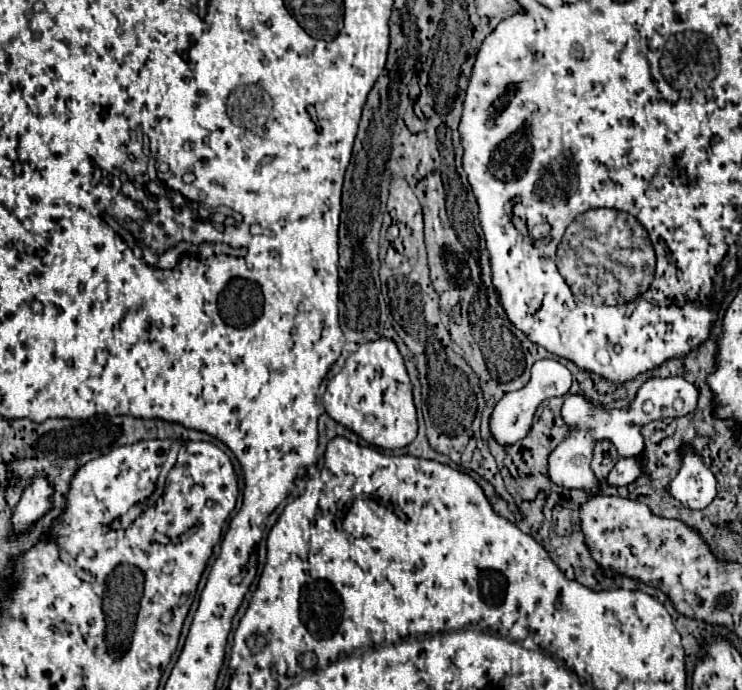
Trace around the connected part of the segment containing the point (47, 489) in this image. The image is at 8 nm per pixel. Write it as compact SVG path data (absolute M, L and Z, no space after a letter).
M38 478L22 492L22 498L14 508L14 516L12 516L16 532L22 532L28 524L36 522L40 516L46 514L46 510L52 506L50 504L52 490L54 488L46 478Z

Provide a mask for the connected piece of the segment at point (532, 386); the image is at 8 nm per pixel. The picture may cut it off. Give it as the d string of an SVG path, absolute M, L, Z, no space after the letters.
M538 360L532 366L532 378L530 378L528 386L524 386L522 390L506 394L494 406L494 412L490 416L490 432L492 432L494 440L502 446L512 446L518 440L526 438L530 428L532 428L532 418L534 418L536 408L540 406L540 402L546 400L546 398L558 396L558 394L568 394L570 384L572 384L572 376L570 376L570 372L564 364L560 364L558 360Z

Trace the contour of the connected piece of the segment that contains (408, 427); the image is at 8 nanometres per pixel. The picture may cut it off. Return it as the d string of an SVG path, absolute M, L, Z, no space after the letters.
M386 338L362 344L358 352L346 360L344 368L328 382L322 404L332 420L356 432L368 444L384 450L408 446L418 432L412 384L404 360L396 344Z

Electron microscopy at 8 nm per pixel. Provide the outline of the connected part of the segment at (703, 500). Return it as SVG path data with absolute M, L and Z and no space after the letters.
M682 444L680 454L680 472L674 478L672 496L688 508L706 508L716 496L716 478L702 462L702 456L690 446Z

